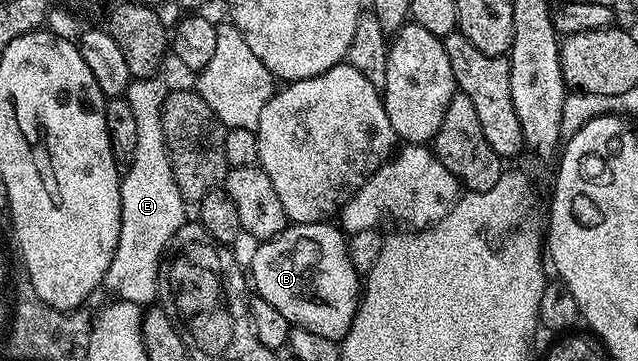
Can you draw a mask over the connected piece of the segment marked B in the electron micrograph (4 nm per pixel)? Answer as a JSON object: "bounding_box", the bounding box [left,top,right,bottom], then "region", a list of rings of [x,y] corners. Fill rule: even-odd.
{"bounding_box":[248,221,360,341],"region":[[[317,221],[307,225],[287,224],[281,234],[270,240],[263,240],[254,258],[248,265],[248,277],[258,288],[257,296],[263,301],[272,303],[284,319],[288,319],[297,328],[316,331],[316,335],[324,335],[328,339],[338,341],[346,336],[352,327],[352,319],[358,310],[360,300],[360,275],[356,267],[352,267],[348,237],[337,224]]]}

